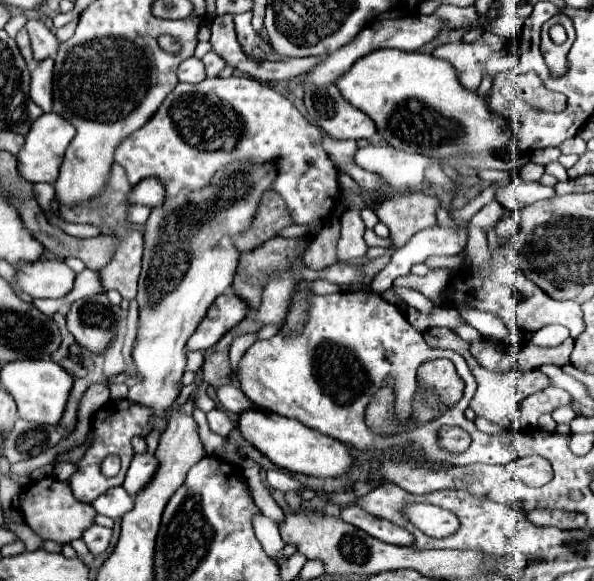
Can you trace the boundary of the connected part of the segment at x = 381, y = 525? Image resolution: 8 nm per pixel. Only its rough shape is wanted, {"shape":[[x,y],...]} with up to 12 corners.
{"shape":[[359,506],[341,518],[381,542],[411,546],[413,534]]}

